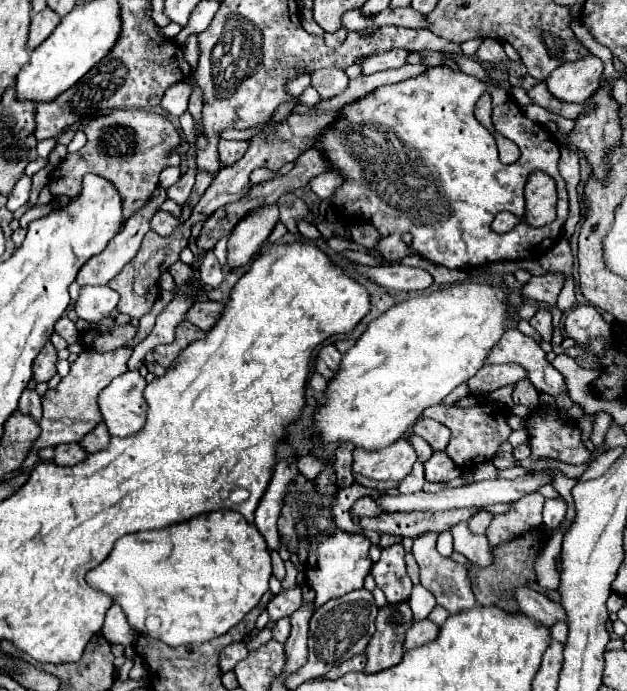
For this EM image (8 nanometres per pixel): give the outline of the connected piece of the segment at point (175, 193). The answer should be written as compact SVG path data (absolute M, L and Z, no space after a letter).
M188 168L188 170L180 176L180 180L166 190L166 192L168 192L168 198L172 198L176 204L182 206L182 204L186 202L186 198L190 196L190 192L192 192L194 176L196 176L196 170L194 170L194 168Z

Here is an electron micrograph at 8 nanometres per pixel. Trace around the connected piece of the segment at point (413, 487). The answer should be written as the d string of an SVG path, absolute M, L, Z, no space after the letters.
M415 462L410 474L399 482L398 490L400 494L416 494L423 489L425 483L424 466L420 462Z

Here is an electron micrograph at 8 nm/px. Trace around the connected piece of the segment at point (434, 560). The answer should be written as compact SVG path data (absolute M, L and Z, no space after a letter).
M430 532L430 534L424 534L424 536L418 536L414 540L414 558L420 566L420 584L430 590L436 598L436 602L440 606L444 606L450 614L458 614L462 610L470 610L476 606L476 598L472 594L472 588L470 588L470 578L468 578L468 572L464 566L456 564L452 558L444 558L438 554L436 550L436 534Z

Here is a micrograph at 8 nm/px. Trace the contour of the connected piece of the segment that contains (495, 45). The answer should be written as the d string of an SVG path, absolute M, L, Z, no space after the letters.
M486 40L484 44L480 44L480 48L476 50L476 58L480 62L492 62L492 64L508 62L508 56L504 54L500 42L496 42L496 40Z

